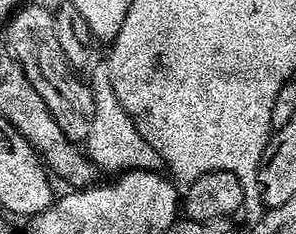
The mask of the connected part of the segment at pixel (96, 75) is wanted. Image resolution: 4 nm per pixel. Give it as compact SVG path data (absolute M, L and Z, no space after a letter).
M96 60L90 68L91 77L87 79L88 87L94 95L94 119L91 123L90 133L85 140L86 152L93 162L102 170L113 169L115 173L127 172L128 169L149 170L158 172L164 168L163 160L157 151L150 147L145 139L141 138L131 117L121 107L113 91L111 65L108 60Z

